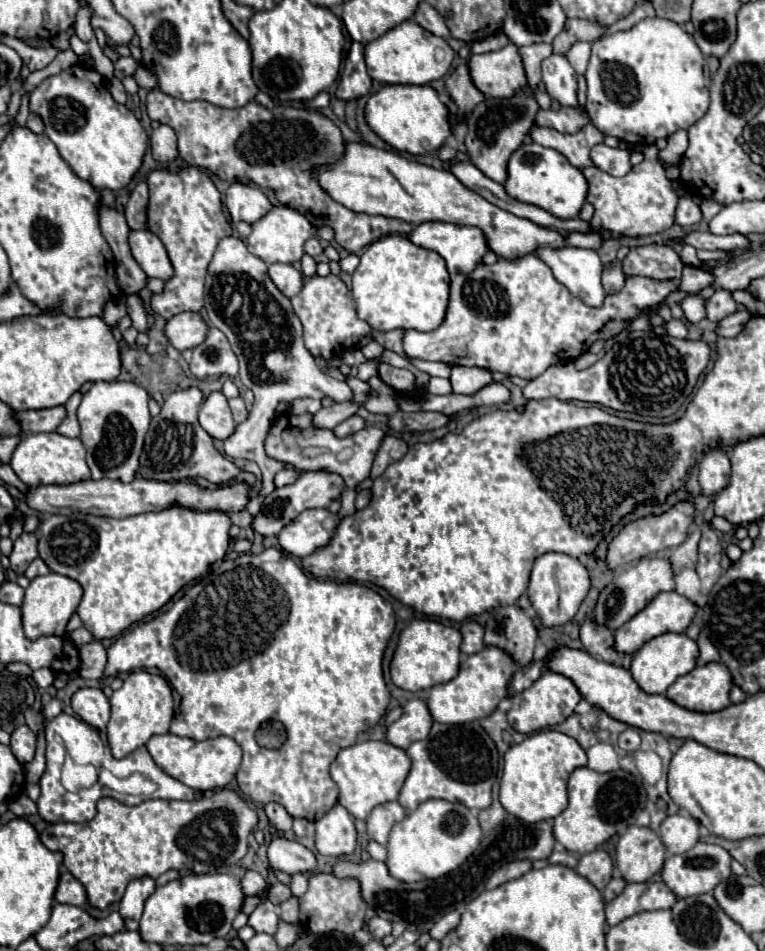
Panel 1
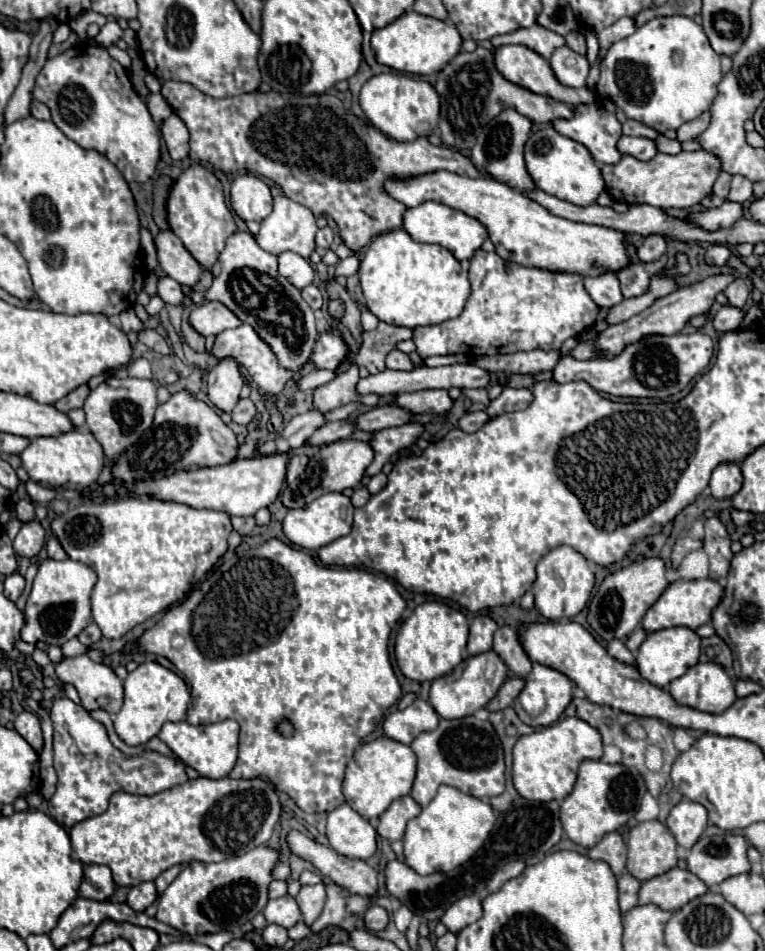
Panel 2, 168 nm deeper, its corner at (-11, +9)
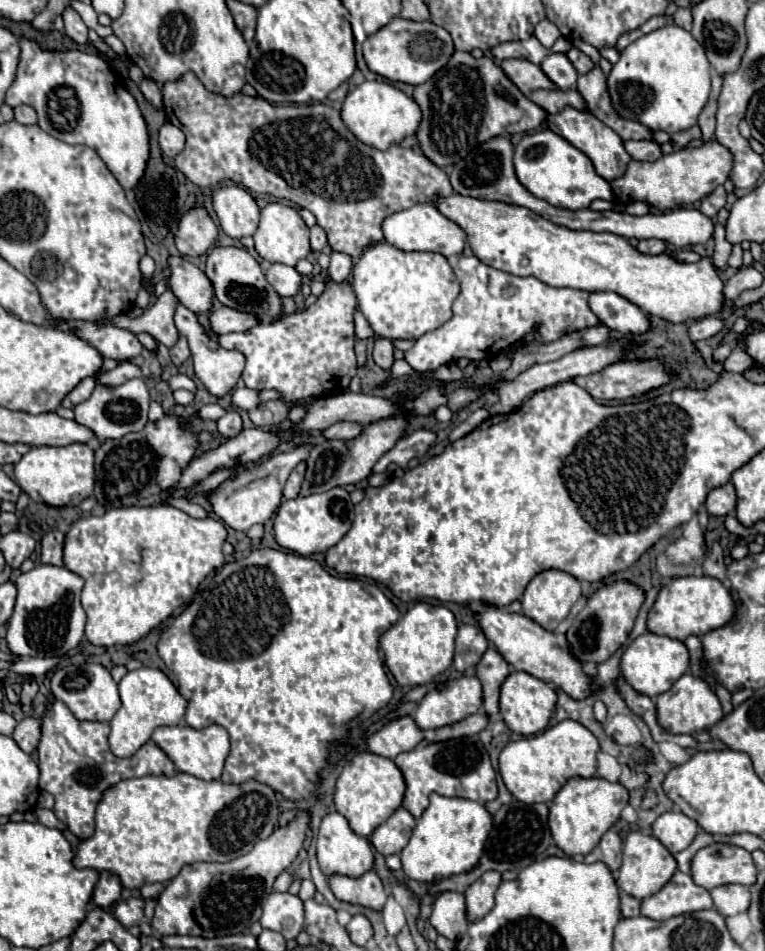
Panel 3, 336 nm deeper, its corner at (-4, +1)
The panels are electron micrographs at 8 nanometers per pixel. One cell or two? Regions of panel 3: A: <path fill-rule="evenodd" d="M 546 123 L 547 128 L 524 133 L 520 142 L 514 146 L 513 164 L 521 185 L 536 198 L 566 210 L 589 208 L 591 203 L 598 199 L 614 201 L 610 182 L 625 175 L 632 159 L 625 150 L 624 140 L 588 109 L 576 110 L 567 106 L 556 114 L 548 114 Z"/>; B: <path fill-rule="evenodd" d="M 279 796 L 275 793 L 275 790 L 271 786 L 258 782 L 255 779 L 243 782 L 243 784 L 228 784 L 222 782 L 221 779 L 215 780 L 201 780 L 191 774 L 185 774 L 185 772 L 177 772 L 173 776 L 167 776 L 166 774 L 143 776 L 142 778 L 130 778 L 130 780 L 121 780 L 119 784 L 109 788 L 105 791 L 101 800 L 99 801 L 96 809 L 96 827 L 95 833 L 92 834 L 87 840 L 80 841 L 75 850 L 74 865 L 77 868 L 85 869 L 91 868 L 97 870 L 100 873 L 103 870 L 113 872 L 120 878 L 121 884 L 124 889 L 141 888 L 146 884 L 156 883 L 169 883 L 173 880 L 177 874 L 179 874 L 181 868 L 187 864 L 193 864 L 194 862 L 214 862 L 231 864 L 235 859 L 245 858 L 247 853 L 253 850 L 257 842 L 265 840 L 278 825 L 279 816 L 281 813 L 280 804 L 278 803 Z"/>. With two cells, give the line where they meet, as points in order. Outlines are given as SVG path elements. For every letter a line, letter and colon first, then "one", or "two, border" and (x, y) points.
A: two, border (547, 127), (577, 147), (590, 160), (594, 169), (609, 183)
B: one

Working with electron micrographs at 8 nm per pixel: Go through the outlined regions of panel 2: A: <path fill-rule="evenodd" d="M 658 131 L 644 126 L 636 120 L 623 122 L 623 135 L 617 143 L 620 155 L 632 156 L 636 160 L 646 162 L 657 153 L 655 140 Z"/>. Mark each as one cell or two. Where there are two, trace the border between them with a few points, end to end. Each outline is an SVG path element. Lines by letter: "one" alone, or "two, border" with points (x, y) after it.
A: two, border (623, 135), (648, 137), (654, 141)

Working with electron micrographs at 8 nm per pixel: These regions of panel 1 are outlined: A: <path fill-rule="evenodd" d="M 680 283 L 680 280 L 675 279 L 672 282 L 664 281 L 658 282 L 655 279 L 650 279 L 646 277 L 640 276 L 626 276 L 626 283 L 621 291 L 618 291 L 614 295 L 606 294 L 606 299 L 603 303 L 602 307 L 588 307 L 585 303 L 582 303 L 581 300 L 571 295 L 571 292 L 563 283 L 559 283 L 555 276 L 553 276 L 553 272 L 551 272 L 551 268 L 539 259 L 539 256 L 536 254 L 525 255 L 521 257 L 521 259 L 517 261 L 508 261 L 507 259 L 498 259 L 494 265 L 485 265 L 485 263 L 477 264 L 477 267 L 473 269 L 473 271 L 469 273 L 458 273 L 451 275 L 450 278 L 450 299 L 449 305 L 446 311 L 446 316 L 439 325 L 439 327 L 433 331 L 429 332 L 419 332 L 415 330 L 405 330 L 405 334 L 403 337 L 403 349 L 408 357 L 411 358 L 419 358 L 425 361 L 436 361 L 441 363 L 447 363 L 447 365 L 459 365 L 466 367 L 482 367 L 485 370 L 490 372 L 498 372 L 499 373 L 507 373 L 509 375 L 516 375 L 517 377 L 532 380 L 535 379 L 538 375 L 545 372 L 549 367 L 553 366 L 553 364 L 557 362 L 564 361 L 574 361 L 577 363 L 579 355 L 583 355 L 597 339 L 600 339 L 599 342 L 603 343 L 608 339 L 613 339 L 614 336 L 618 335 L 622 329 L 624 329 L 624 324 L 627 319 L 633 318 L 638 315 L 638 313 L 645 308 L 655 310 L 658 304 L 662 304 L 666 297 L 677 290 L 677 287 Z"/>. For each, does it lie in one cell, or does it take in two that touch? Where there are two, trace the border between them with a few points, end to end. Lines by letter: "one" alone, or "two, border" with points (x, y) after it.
A: one

